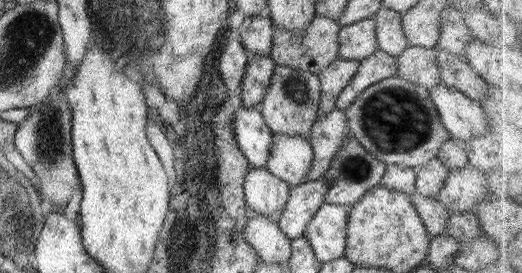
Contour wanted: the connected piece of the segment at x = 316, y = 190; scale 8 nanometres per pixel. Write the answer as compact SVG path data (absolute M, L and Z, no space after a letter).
M322 178L305 181L291 188L285 206L275 218L276 224L289 239L294 240L304 235L309 220L317 214L317 210L325 202L323 198L327 188L329 185Z

